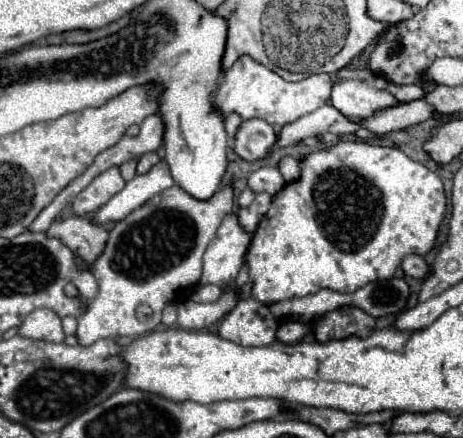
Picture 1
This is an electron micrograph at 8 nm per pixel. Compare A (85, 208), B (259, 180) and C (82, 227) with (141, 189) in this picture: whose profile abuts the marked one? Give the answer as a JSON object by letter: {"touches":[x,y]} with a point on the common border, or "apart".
{"A":{"touches":[108,199]},"B":"apart","C":{"touches":[96,223]}}

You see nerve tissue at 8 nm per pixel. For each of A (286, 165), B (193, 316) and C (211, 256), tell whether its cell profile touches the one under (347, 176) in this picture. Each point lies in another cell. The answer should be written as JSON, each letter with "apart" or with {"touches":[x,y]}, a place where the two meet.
{"A":{"touches":[299,171]},"B":{"touches":[252,287]},"C":{"touches":[248,248]}}

